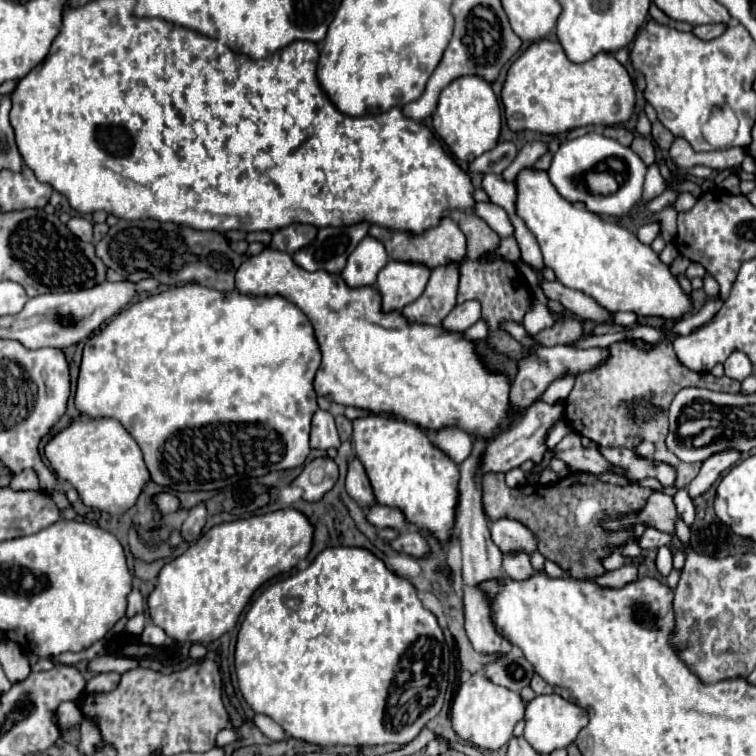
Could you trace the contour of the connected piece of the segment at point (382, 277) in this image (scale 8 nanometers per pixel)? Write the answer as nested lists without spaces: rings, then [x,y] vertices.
[[[389,261],[377,277],[377,291],[381,295],[381,309],[401,311],[405,305],[415,301],[429,279],[431,271],[417,263],[399,263]]]

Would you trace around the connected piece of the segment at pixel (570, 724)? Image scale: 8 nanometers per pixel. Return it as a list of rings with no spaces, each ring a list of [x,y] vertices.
[[[537,695],[531,703],[527,703],[525,709],[525,731],[523,737],[527,739],[527,743],[541,755],[549,755],[555,749],[567,749],[577,733],[587,725],[587,711],[565,701],[559,695]]]

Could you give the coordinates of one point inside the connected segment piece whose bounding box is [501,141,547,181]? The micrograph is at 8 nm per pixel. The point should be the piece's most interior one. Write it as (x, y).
(531, 152)

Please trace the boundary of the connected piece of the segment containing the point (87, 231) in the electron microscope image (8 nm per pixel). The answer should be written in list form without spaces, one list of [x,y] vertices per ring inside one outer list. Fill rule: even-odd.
[[[71,217],[67,227],[71,229],[71,233],[75,233],[81,241],[91,241],[93,239],[93,223],[85,217]]]

